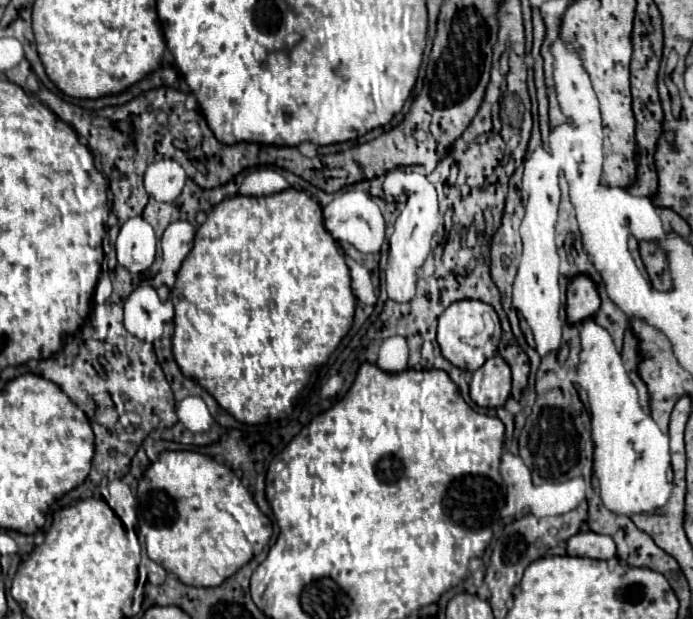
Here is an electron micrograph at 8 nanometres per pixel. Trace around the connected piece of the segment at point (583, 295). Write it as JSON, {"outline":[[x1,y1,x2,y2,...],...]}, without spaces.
{"outline":[[586,275,574,277,568,285,568,303,566,303,568,325,578,325,584,319,594,317,598,307,600,307,600,297,592,279]]}

